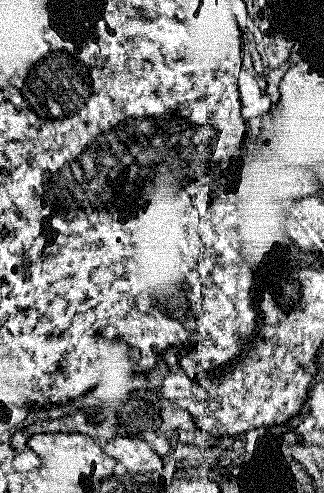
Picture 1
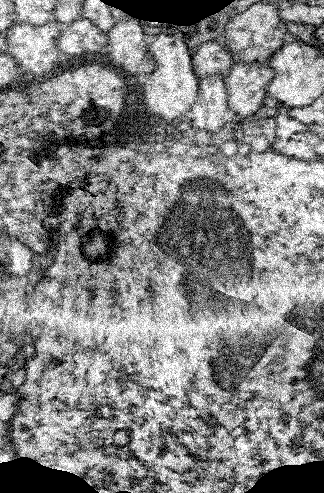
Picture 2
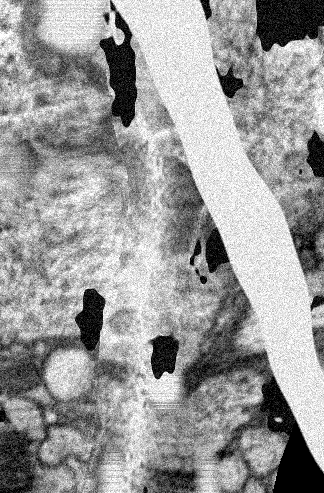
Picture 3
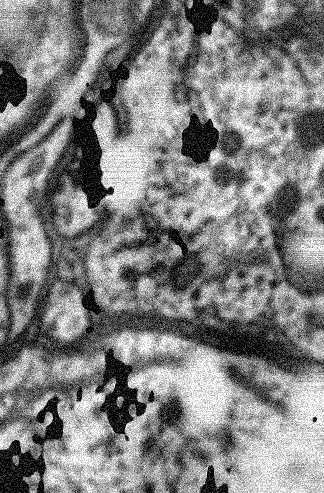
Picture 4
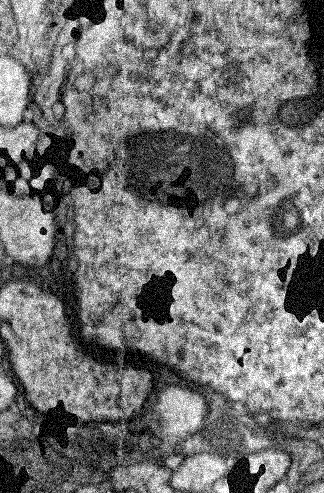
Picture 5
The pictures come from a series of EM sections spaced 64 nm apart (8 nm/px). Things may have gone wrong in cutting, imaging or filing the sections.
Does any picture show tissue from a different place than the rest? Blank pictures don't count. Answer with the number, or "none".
4

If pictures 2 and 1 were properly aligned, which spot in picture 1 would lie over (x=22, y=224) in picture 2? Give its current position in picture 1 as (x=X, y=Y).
(x=203, y=409)

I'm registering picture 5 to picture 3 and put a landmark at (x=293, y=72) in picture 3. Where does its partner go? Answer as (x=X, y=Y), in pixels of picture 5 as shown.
(x=141, y=15)

